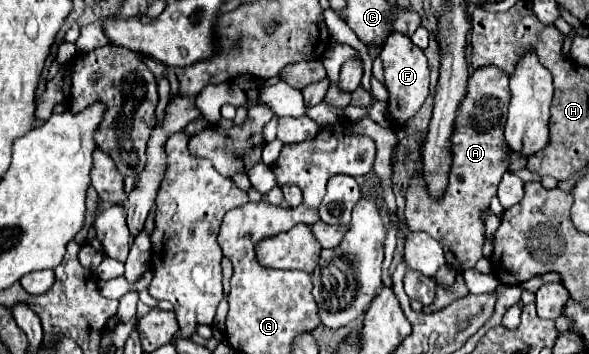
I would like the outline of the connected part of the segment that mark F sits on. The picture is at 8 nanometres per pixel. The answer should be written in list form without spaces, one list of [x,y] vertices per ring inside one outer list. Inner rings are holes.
[[[393,32],[387,40],[385,46],[379,54],[381,62],[383,62],[383,70],[385,70],[385,86],[389,90],[389,100],[387,100],[387,108],[389,108],[389,118],[393,122],[395,128],[405,126],[423,106],[423,102],[427,100],[429,94],[429,66],[427,66],[427,56],[423,54],[421,48],[417,48],[409,36]]]

